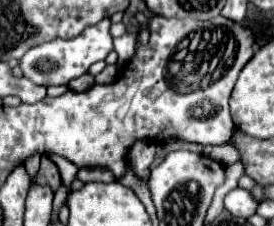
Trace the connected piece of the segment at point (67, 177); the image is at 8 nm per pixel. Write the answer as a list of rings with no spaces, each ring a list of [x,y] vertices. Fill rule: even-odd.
[[[45,153],[57,167],[59,167],[59,171],[61,171],[61,179],[63,179],[63,183],[69,187],[71,185],[71,181],[75,179],[75,175],[77,175],[77,167],[73,167],[73,163],[69,163],[67,159],[61,159],[59,155],[55,155],[55,153]]]

